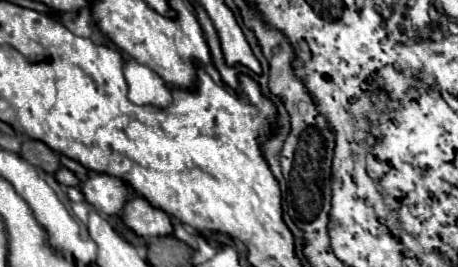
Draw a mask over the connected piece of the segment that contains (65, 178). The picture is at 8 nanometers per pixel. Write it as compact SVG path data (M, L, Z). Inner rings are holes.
M60 167L58 169L58 173L56 173L56 179L58 179L58 183L62 183L62 185L72 185L72 187L80 187L80 179L70 171L70 169L66 169L66 167Z

